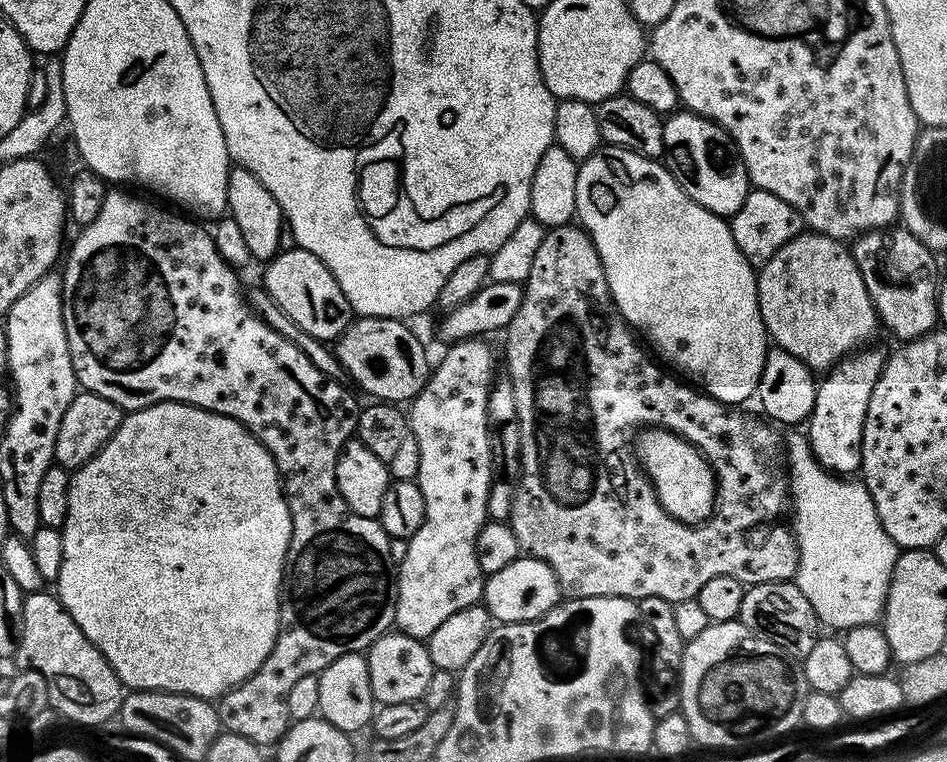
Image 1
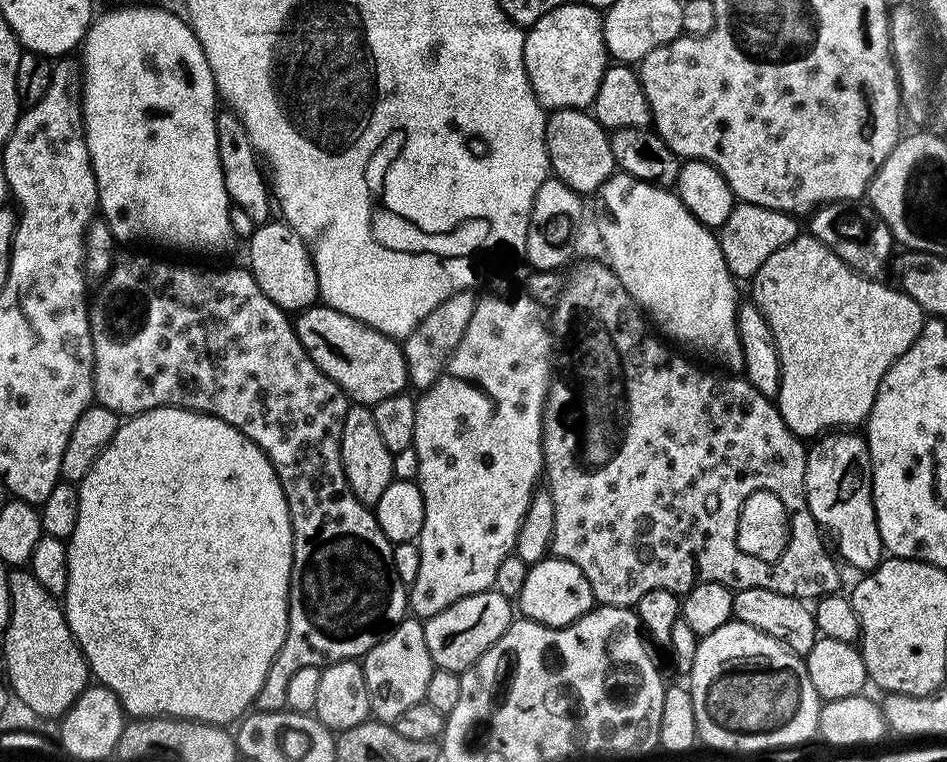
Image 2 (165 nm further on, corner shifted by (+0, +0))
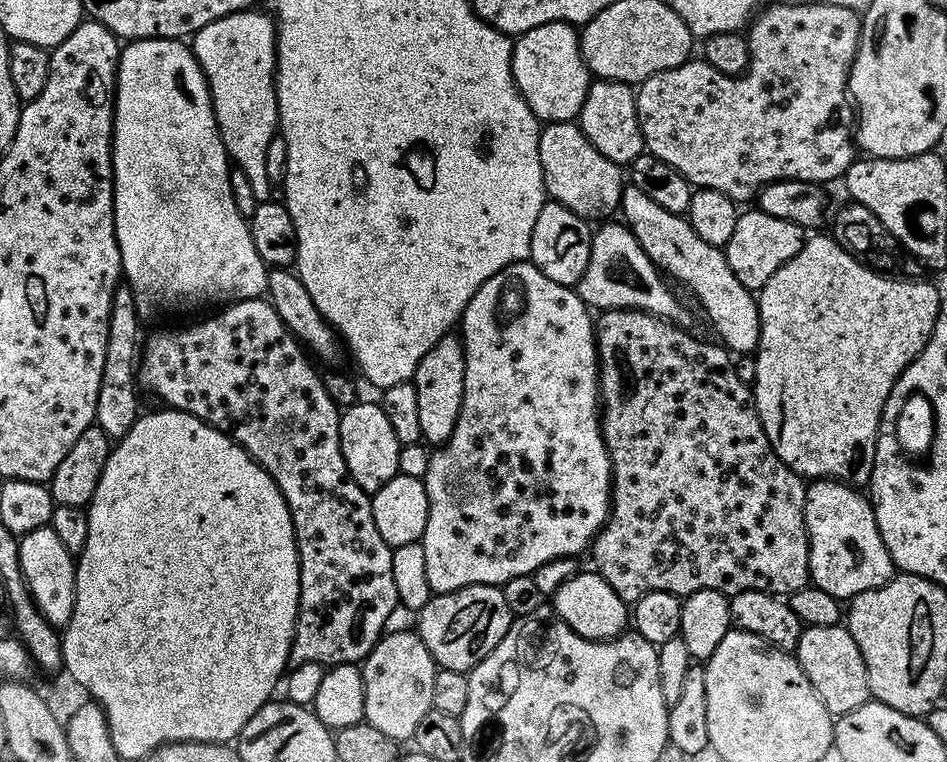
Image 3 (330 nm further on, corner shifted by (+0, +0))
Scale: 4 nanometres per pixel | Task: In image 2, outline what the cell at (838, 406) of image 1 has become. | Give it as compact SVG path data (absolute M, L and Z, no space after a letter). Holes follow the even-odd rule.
M833 430L811 441L807 449L804 493L810 506L810 514L814 514L816 523L827 533L830 540L832 535L832 540L836 543L835 555L841 561L844 559L850 567L857 568L857 573L863 574L878 567L886 549L878 534L878 522L874 514L872 478L868 466L868 441L863 435L855 436L856 434L852 430Z

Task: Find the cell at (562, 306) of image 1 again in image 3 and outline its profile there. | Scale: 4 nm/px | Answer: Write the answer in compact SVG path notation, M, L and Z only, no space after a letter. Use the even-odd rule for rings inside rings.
M610 308L601 311L595 321L599 395L602 397L600 433L604 436L612 463L612 498L608 521L590 545L591 567L602 578L606 578L606 582L610 582L614 594L618 594L618 598L622 598L629 606L642 598L642 594L654 590L666 590L681 598L698 590L718 590L729 598L746 590L762 590L772 596L787 598L810 584L810 550L804 521L804 503L808 493L805 481L797 472L790 470L790 466L786 466L778 454L774 454L774 446L770 446L770 438L766 438L766 430L756 409L753 389L749 385L747 388L743 378L736 373L728 349L716 342L707 344L684 331L688 330L659 316L652 316L649 312L639 312L636 308Z

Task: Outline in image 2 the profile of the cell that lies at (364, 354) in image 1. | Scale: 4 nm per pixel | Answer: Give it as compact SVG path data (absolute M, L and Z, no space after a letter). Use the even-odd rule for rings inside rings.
M317 302L299 313L295 317L294 327L306 354L310 354L314 366L318 366L322 374L326 374L334 381L353 405L371 406L382 402L382 398L390 398L409 387L406 358L399 339L382 334L366 322L358 318L350 318L350 314L342 314L323 302Z

